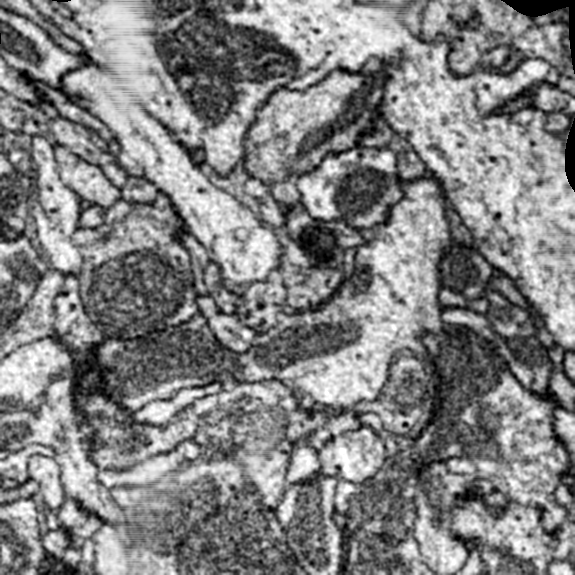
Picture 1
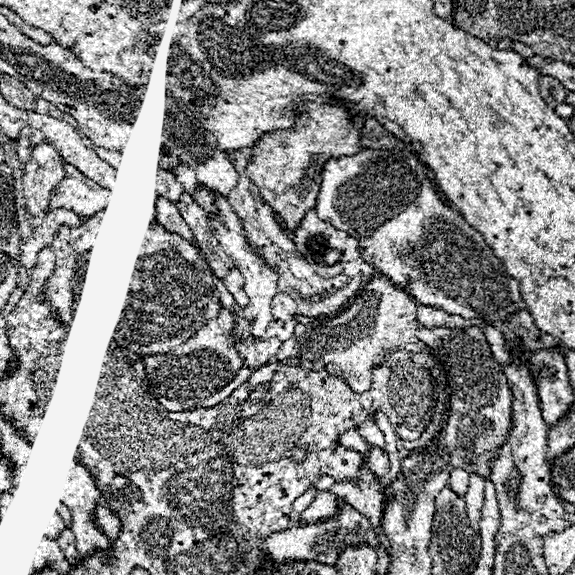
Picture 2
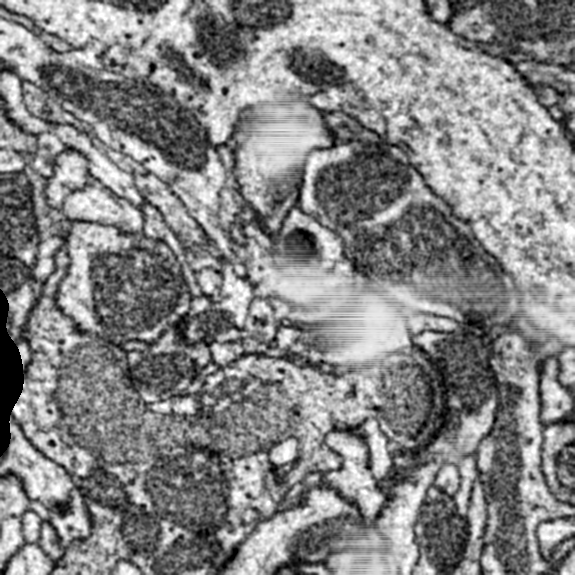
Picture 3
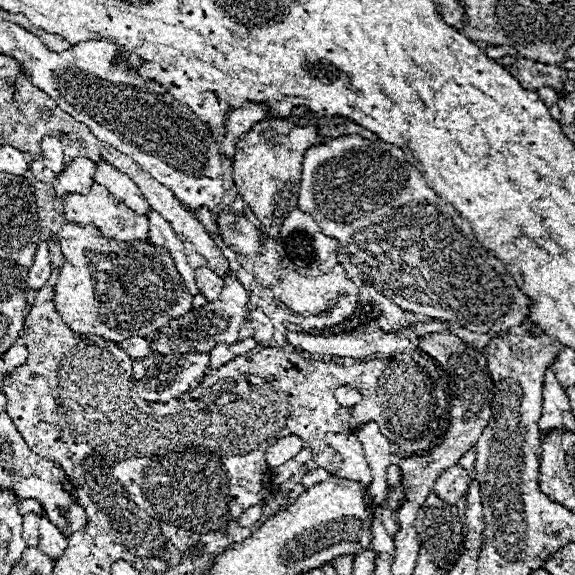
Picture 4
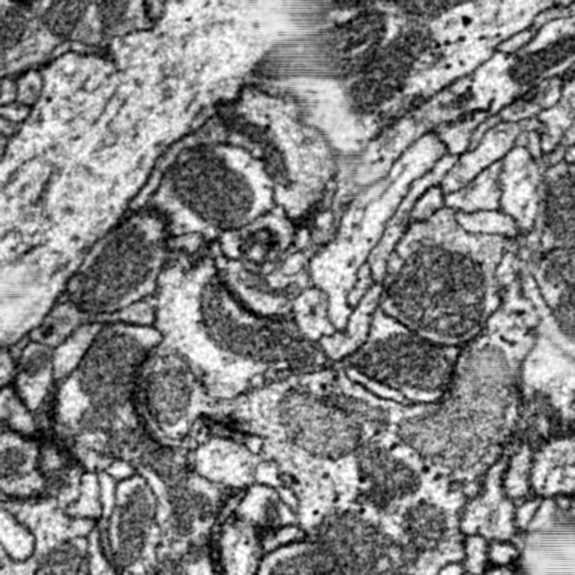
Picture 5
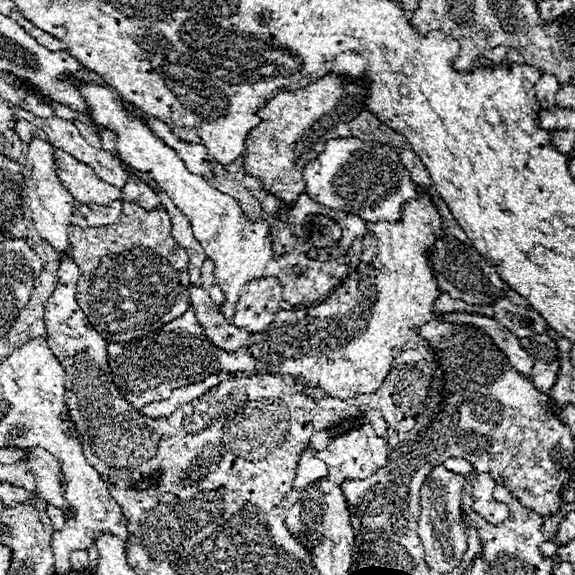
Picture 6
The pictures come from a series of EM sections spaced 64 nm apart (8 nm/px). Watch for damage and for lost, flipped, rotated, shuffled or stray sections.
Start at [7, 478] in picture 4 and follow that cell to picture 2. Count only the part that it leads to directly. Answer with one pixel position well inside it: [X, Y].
[74, 486]

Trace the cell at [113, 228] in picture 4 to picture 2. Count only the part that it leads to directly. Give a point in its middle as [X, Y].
[86, 199]

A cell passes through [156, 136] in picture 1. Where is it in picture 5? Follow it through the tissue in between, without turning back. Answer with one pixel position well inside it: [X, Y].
[333, 269]

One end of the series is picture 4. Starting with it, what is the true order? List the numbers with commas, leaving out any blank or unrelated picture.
4, 3, 2, 5, 6, 1

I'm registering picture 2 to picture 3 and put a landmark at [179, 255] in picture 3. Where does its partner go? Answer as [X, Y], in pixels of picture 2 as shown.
[202, 257]

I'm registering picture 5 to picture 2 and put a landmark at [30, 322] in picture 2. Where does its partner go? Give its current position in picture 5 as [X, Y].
[520, 326]

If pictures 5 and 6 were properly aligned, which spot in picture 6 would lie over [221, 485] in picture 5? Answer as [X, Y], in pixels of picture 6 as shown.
[358, 481]

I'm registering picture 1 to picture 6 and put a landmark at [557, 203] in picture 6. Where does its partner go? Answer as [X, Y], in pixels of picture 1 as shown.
[558, 183]

